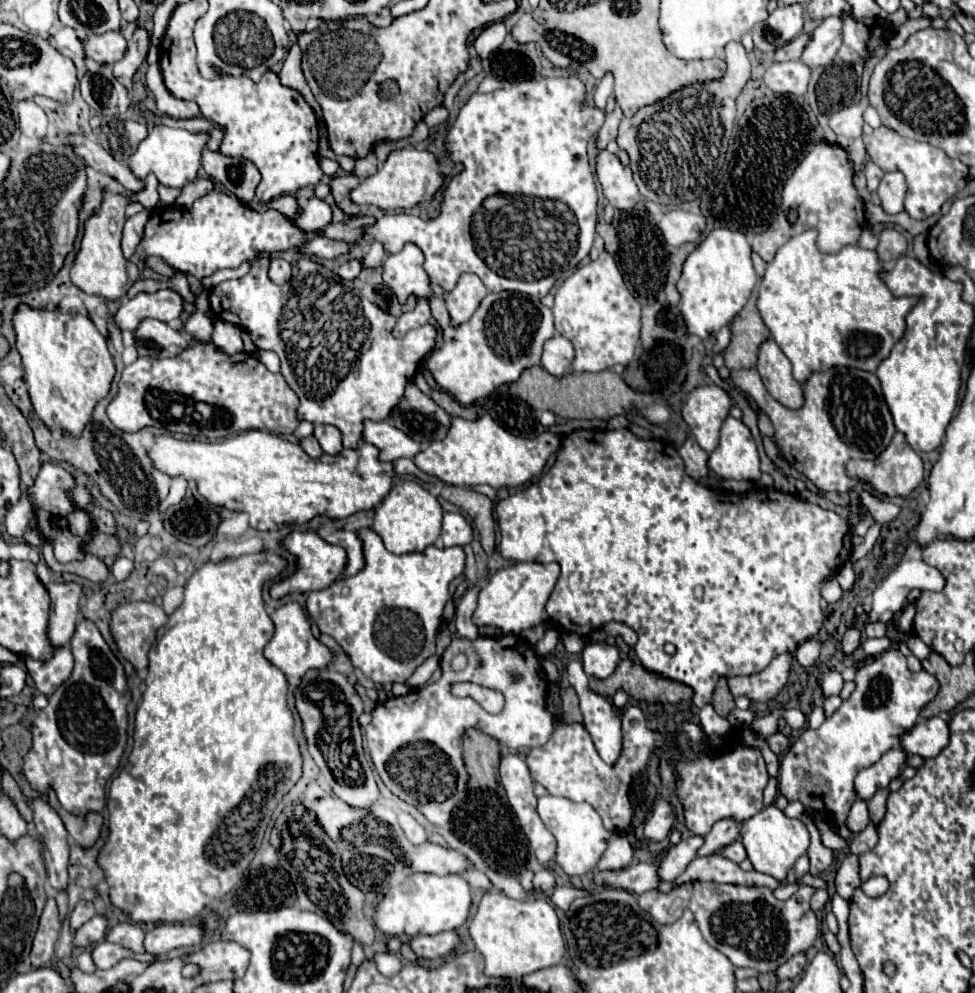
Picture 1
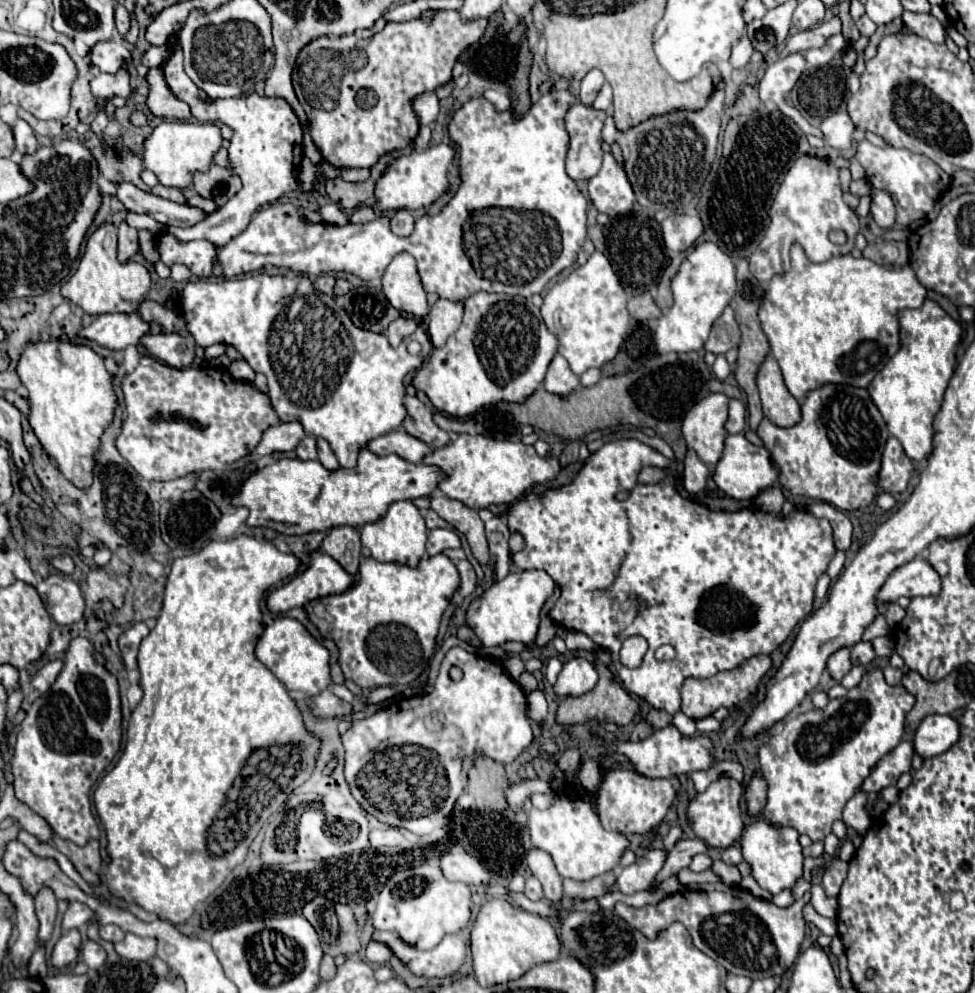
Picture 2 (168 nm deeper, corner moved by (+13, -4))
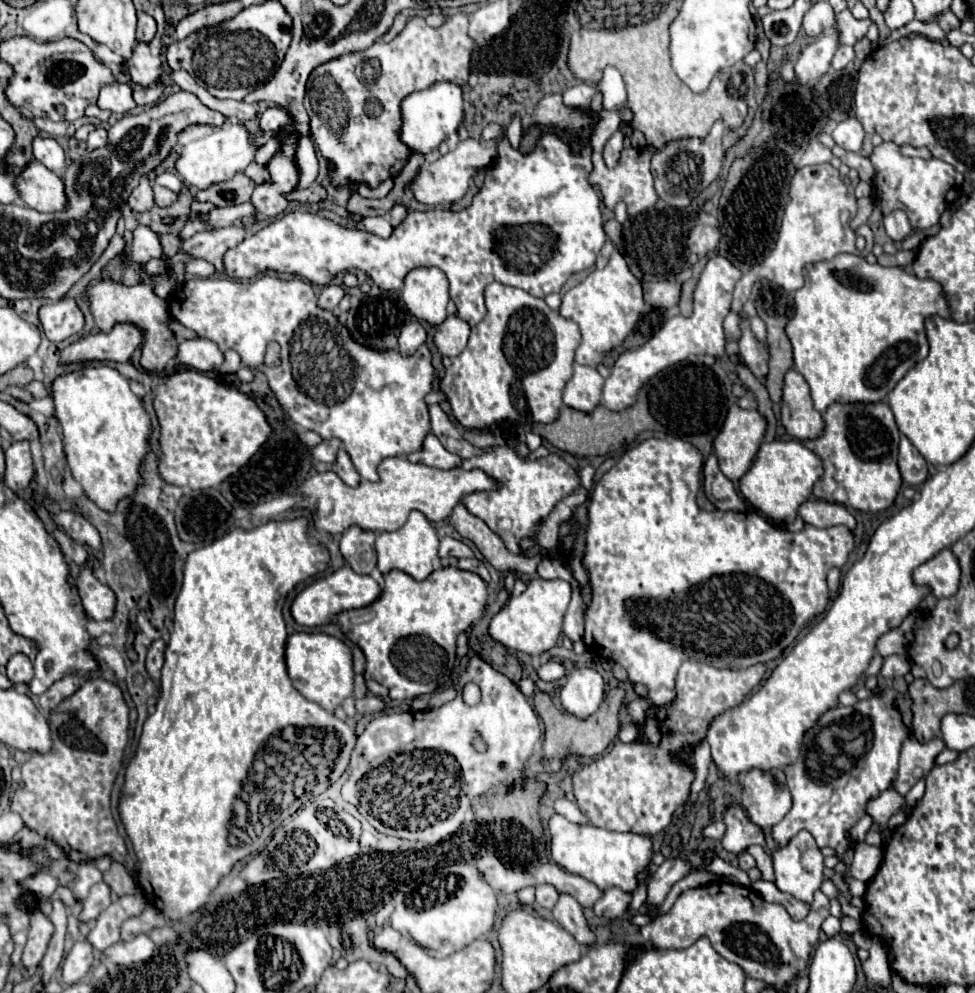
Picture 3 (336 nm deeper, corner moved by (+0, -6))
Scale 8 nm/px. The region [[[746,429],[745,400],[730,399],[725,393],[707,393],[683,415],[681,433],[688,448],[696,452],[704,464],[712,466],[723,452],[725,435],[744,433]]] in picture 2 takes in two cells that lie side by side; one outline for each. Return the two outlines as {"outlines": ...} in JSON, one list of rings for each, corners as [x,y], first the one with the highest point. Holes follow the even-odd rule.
{"outlines":[[[[707,393],[683,415],[683,438],[704,464],[715,465],[723,452],[729,401],[725,393]]],[[[730,399],[727,420],[724,424],[728,434],[744,433],[747,429],[747,413],[745,400]]]]}

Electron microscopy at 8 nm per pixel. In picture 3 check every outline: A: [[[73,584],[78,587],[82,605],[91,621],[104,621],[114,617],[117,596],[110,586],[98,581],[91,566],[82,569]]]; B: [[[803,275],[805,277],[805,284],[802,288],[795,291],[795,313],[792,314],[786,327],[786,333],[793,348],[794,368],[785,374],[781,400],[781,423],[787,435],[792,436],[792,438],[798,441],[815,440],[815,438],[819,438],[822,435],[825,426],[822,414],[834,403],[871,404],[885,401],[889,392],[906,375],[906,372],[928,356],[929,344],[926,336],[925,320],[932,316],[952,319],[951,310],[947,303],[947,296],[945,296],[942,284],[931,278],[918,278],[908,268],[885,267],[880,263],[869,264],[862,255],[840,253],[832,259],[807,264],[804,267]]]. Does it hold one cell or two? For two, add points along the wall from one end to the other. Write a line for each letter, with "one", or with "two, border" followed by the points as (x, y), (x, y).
A: one
B: two, border (793, 368), (809, 387), (812, 405), (821, 414)

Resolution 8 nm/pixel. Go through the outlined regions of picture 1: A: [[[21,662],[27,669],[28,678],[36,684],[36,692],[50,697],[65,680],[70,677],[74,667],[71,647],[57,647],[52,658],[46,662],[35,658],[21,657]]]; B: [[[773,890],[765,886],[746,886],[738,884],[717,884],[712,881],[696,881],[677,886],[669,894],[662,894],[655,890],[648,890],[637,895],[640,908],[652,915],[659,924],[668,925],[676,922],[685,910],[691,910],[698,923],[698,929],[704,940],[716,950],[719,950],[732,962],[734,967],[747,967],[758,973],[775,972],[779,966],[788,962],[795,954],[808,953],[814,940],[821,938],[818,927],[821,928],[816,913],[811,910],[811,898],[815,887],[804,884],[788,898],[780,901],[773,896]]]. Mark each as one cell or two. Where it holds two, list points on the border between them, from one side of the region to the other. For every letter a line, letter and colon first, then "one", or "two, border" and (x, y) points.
A: one
B: one

